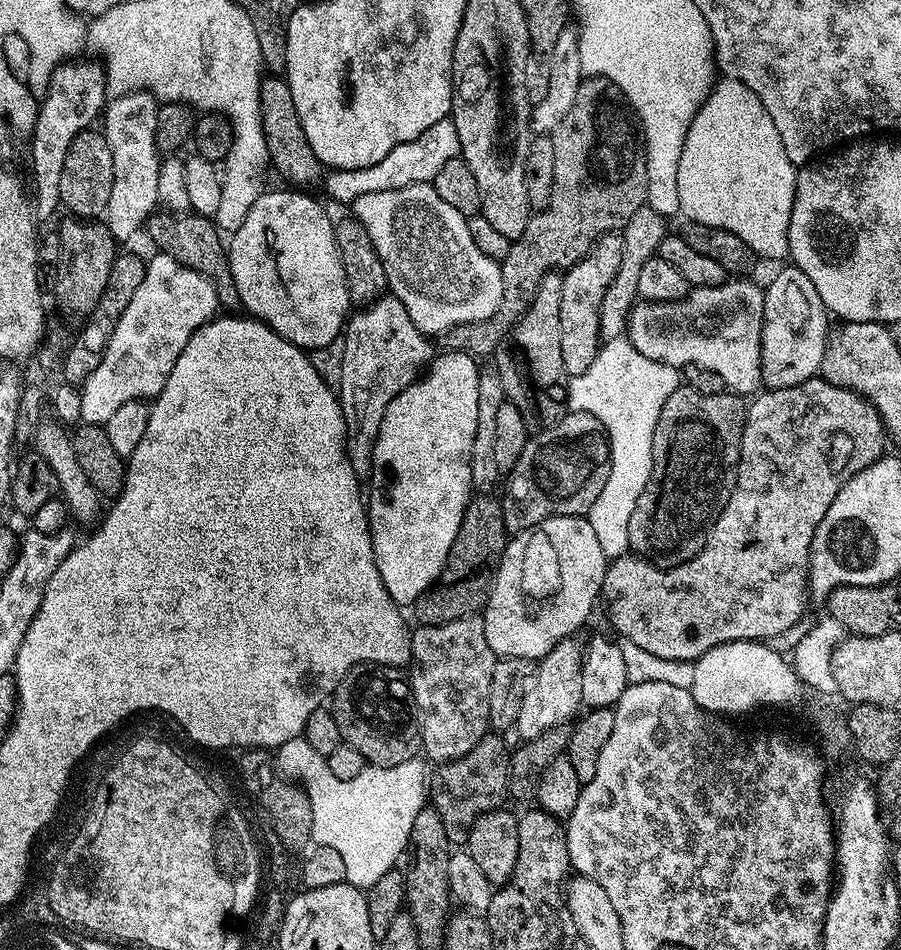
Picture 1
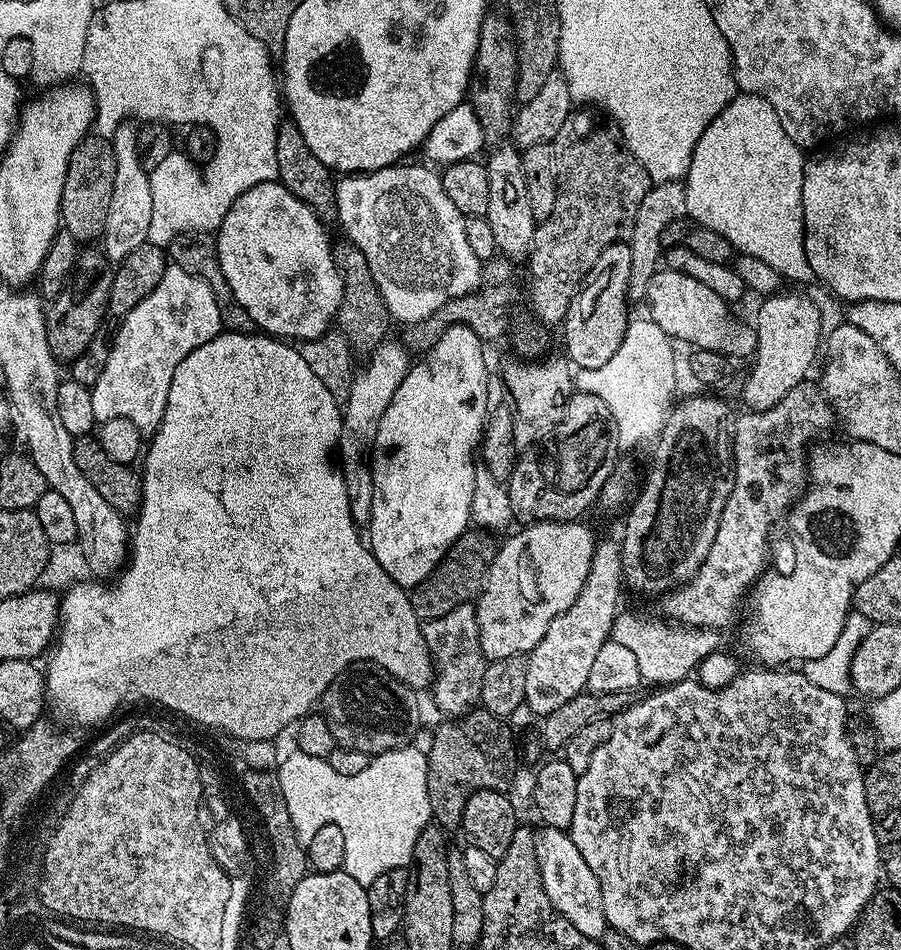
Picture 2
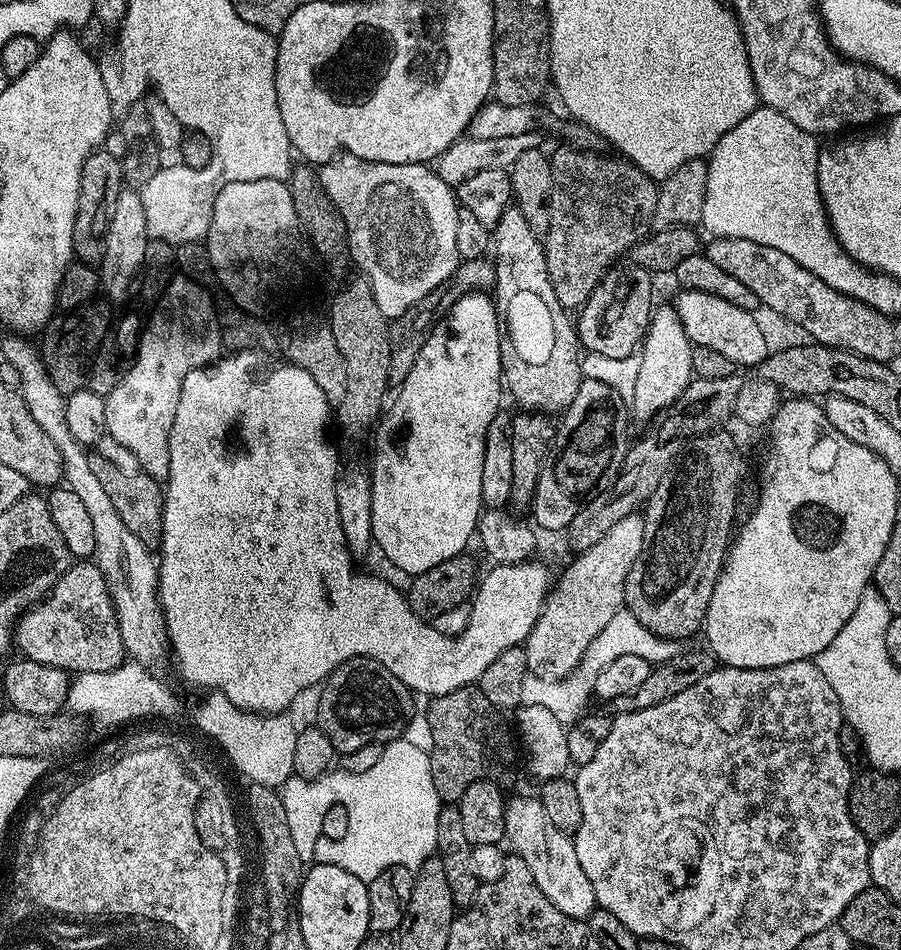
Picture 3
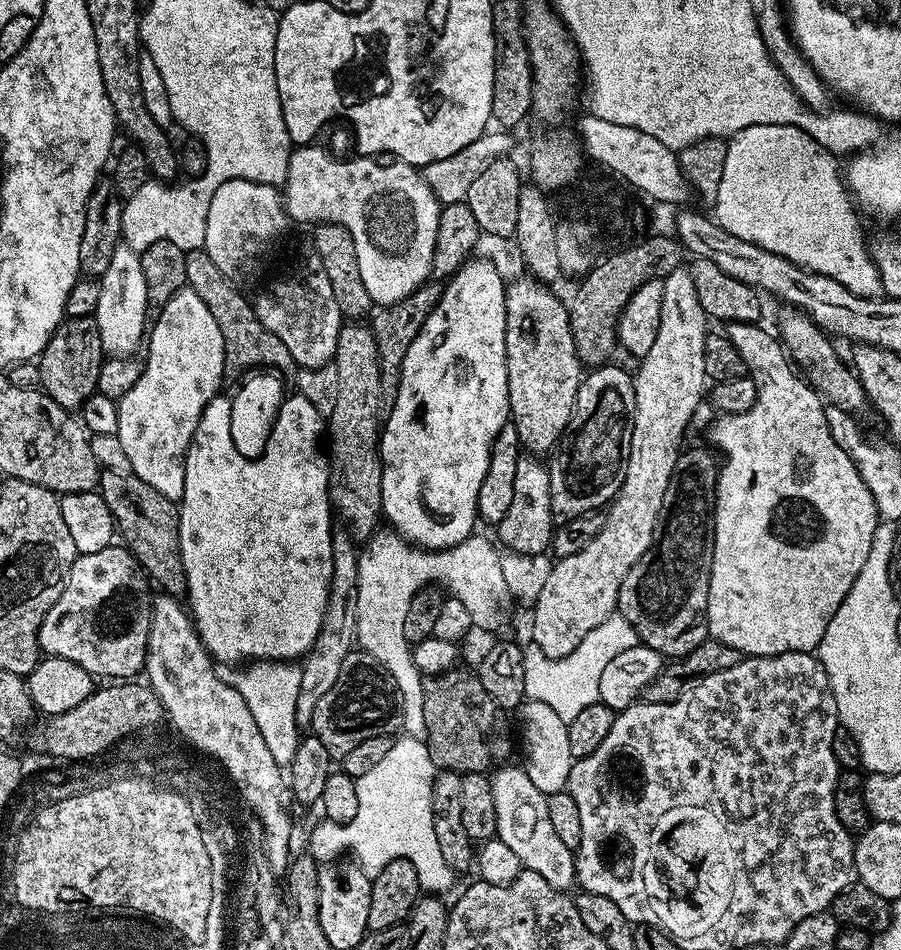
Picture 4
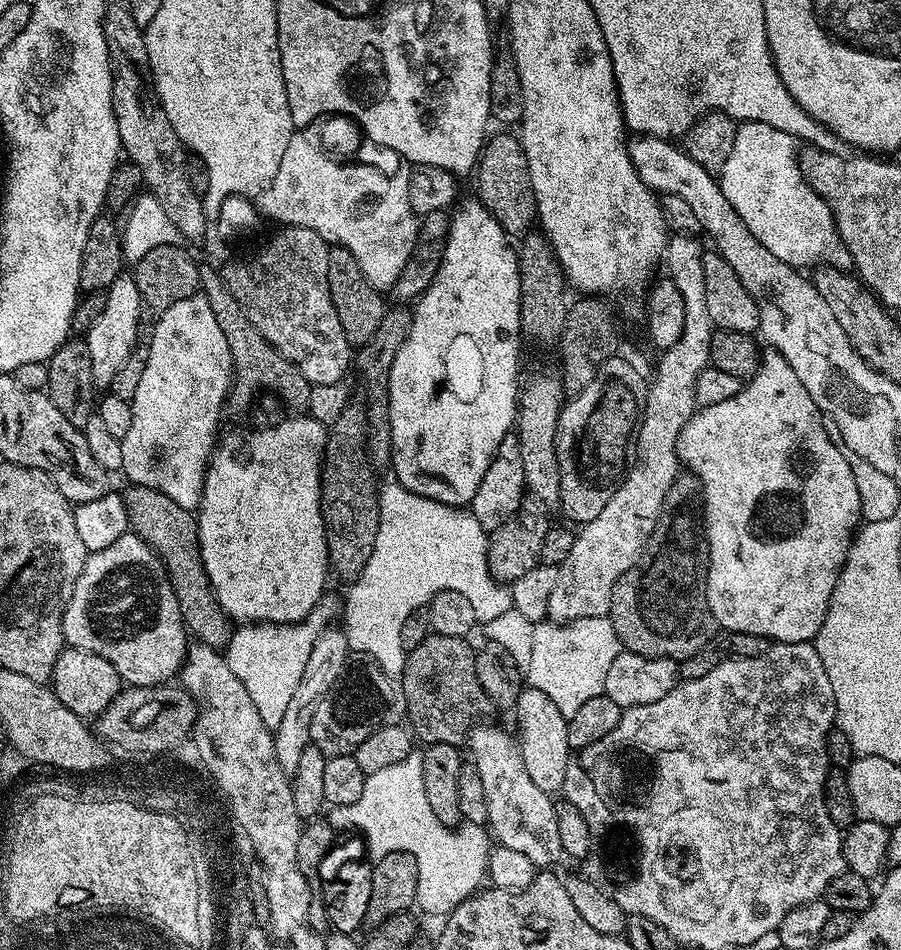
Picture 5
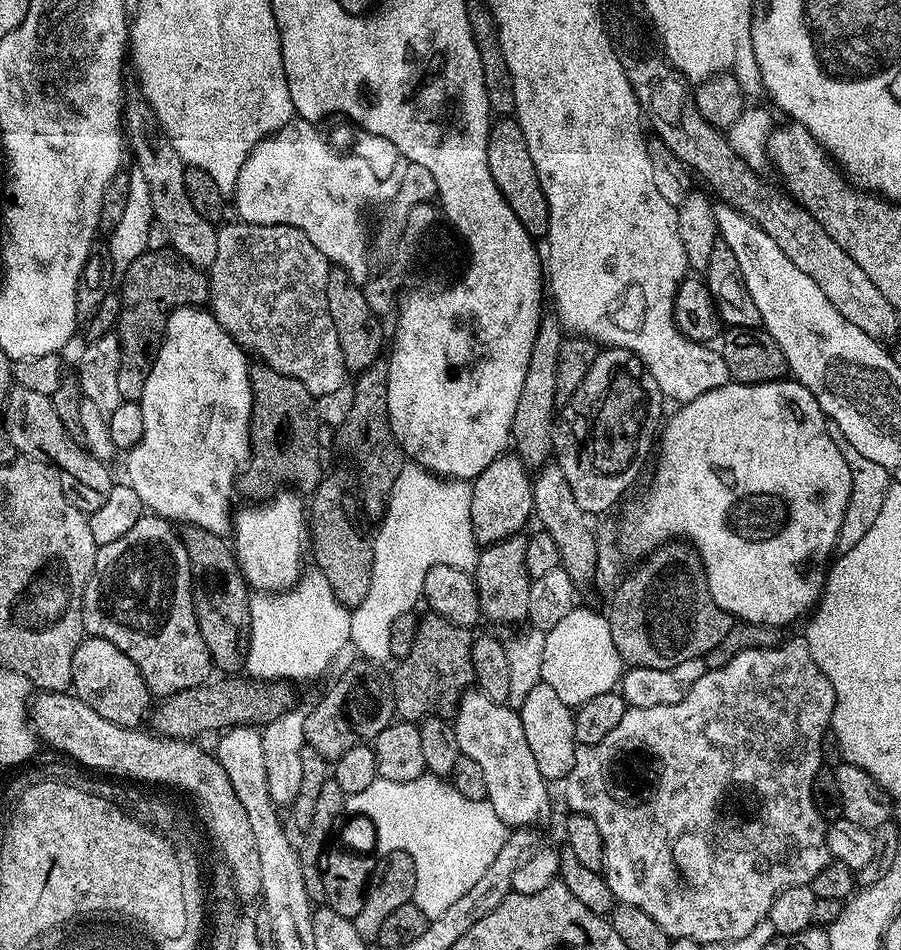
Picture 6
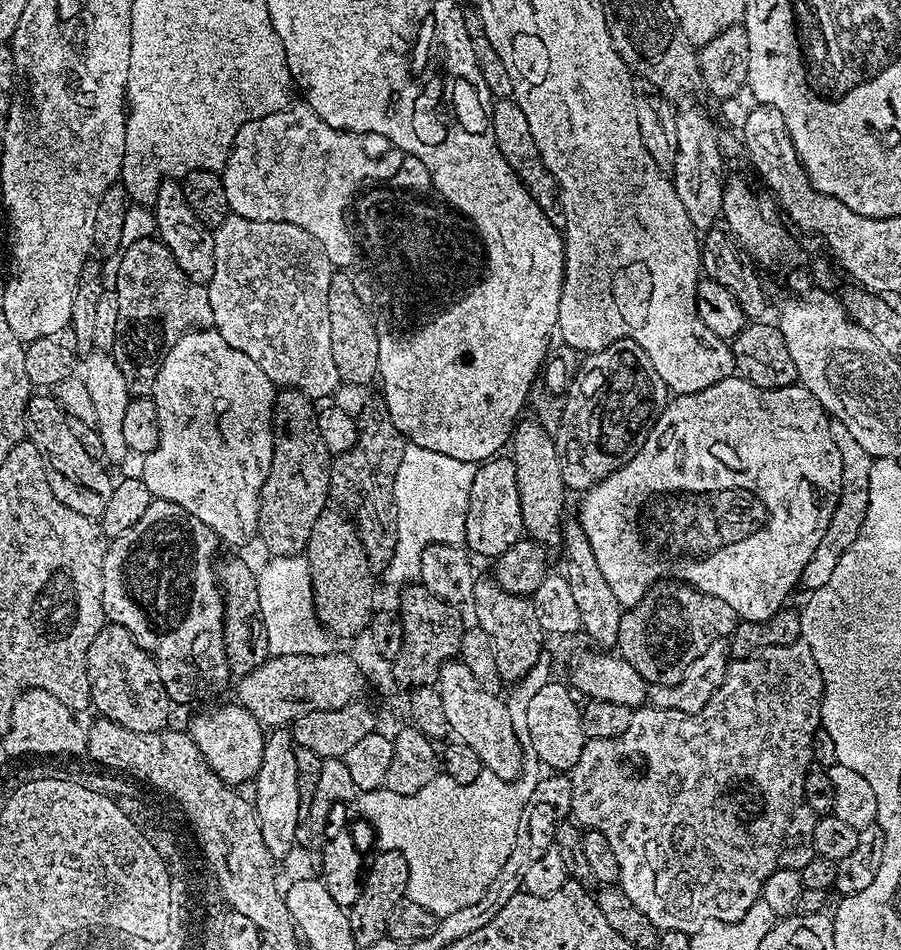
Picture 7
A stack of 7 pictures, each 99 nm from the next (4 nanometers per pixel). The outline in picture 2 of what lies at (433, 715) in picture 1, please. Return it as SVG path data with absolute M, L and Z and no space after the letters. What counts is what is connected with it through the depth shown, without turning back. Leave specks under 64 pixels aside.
M475 603L454 606L450 614L425 620L422 627L426 646L432 654L434 675L430 692L433 692L437 706L450 718L471 711L480 701L482 675L488 665L478 634Z

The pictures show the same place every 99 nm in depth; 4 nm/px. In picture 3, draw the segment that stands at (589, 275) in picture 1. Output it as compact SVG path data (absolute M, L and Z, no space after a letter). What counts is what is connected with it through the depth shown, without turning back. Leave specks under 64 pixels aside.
M631 262L625 268L613 266L605 272L600 285L590 294L590 298L579 309L575 317L576 335L580 337L580 346L585 353L605 356L615 360L627 360L637 355L648 332L648 323L652 321L653 273L647 268Z

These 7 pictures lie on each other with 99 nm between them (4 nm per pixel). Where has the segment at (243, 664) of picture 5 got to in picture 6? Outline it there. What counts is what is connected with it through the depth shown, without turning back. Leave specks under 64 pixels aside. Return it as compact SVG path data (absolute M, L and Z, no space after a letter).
M320 568L305 569L300 579L283 592L256 592L249 600L251 638L246 672L253 681L293 682L320 676L331 666L344 644L349 643L351 609L338 602Z

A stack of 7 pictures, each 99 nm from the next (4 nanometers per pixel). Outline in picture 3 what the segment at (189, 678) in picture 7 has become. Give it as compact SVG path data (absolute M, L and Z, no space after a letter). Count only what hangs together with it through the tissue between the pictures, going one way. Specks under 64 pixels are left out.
M73 563L39 604L20 615L14 629L14 648L23 659L62 668L69 674L105 672L125 663L116 607L95 563Z

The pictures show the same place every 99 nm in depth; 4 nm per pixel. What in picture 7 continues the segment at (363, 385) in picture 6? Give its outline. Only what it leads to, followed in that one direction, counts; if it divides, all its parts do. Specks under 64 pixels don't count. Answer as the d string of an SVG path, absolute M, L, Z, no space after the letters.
M369 407L359 417L359 432L355 446L337 455L332 462L331 495L350 517L366 552L368 563L376 570L387 569L398 542L398 510L394 502L394 478L406 441L383 407Z

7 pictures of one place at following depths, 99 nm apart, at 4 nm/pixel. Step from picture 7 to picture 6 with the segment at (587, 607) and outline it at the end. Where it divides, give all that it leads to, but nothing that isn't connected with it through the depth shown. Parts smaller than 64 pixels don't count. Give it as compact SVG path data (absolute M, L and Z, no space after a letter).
M549 462L535 473L532 482L532 511L535 519L540 519L539 527L550 537L554 538L554 542L558 546L558 554L560 555L560 563L566 570L566 574L570 574L573 582L581 582L593 575L596 566L596 532L590 521L589 513L582 510L582 506L578 506L573 492L570 490L570 482L566 482L566 474L562 474L559 464Z

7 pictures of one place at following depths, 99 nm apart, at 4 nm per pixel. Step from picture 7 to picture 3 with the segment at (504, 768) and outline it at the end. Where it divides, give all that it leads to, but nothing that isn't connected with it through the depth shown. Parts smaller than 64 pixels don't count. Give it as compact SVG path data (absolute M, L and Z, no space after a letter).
M538 798L532 800L512 800L505 803L506 830L504 835L507 843L512 843L511 851L530 866L530 874L534 874L534 882L538 882L538 890L575 920L587 921L592 911L598 907L594 886L590 886L590 878L582 871L582 862L578 862L576 845L573 837L566 832L560 832L546 818L546 810L542 810L542 802Z

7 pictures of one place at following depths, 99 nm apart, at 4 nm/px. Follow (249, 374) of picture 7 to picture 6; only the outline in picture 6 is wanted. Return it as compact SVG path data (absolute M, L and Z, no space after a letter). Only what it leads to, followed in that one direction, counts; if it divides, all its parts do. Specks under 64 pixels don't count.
M197 306L195 308L175 308L166 322L164 338L160 341L160 349L156 352L156 357L152 363L150 374L146 378L146 386L142 390L139 398L140 409L142 410L142 438L133 448L127 449L128 456L128 476L126 483L142 498L145 509L149 513L164 517L165 520L179 522L187 526L193 524L202 530L210 530L215 536L224 536L231 529L234 519L234 507L232 508L232 488L237 487L238 473L242 466L247 465L252 451L252 383L250 382L249 357L243 348L237 344L234 337L226 334L222 326L207 307Z

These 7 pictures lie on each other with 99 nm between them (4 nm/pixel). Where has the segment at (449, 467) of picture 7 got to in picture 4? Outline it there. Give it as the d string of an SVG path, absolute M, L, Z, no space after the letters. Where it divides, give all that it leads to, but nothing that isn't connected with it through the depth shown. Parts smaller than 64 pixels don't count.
M377 530L359 549L355 643L369 652L396 683L405 736L422 741L428 739L426 718L422 714L426 703L422 673L410 651L410 642L404 637L410 602L429 586L439 586L466 606L473 629L498 627L504 620L504 600L509 599L509 594L506 577L502 574L502 552L493 544L486 537L473 534L453 548L425 550L409 544L397 532Z

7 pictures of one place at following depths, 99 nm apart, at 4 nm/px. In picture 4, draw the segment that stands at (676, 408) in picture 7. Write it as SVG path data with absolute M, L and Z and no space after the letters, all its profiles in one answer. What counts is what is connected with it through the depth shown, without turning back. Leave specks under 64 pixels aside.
M759 323L727 325L728 340L734 346L734 350L742 354L742 362L746 362L748 375L756 383L756 401L754 406L750 406L750 410L733 416L724 414L716 418L720 420L712 424L713 442L711 441L718 449L722 463L719 465L716 478L714 550L708 595L708 635L726 646L734 646L734 650L738 650L745 657L777 656L787 652L812 652L819 649L822 634L826 634L826 626L830 626L830 618L834 618L834 610L838 610L838 606L842 606L842 598L850 594L854 578L858 578L862 565L866 563L866 557L870 555L870 546L874 542L874 530L878 523L874 498L866 488L866 482L862 482L862 474L858 474L850 454L846 454L846 450L834 438L830 426L826 426L825 401L794 367L783 343L773 333L772 337L766 329L760 327Z

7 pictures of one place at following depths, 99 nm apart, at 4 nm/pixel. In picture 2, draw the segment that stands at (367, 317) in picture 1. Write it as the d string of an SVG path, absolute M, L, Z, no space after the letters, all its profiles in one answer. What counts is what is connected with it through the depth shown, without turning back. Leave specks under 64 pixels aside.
M385 339L367 357L364 369L352 377L350 394L342 404L342 430L338 445L338 467L346 482L346 498L350 498L350 514L357 526L367 526L370 522L370 510L374 502L374 478L372 477L372 447L378 434L378 422L386 414L386 406L394 398L394 390L402 386L410 367L410 353L399 339Z

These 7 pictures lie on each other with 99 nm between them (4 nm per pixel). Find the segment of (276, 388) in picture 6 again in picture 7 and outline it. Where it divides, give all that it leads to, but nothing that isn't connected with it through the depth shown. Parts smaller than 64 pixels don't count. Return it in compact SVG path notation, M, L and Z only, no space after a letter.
M280 390L274 409L274 458L270 474L260 491L258 535L266 542L272 556L298 556L307 549L314 522L330 504L330 470L334 456L328 452L319 434L317 409L300 392Z

